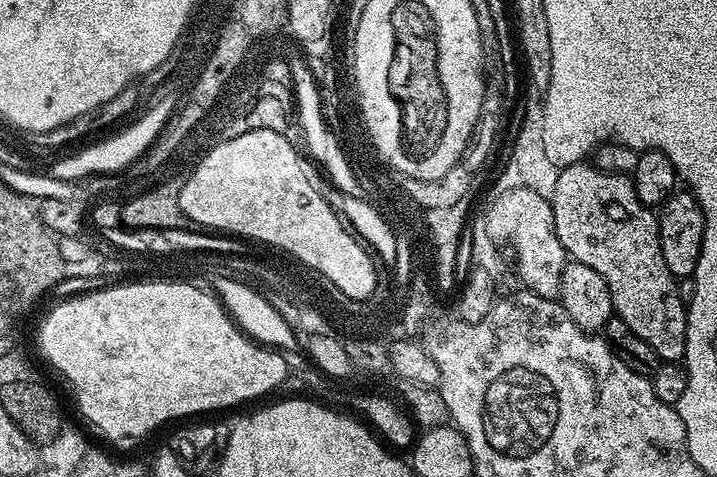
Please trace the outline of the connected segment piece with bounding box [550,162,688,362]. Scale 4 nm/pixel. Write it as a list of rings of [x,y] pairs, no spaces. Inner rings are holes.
[[[591,162],[571,164],[570,166],[559,169],[559,171],[555,173],[555,180],[550,185],[550,199],[552,201],[552,213],[554,214],[554,230],[562,242],[565,253],[567,253],[573,261],[590,266],[591,269],[596,270],[598,274],[605,279],[606,286],[609,287],[610,298],[612,299],[613,313],[615,313],[619,320],[626,322],[626,326],[630,326],[630,330],[634,334],[638,334],[638,338],[642,338],[642,342],[649,344],[654,351],[659,354],[661,361],[683,361],[684,343],[686,342],[686,326],[688,325],[686,302],[680,296],[677,277],[673,276],[671,270],[666,266],[666,258],[662,258],[660,222],[657,213],[653,211],[649,205],[640,201],[638,194],[634,190],[631,179],[629,179],[628,176],[619,176],[617,172],[603,172],[602,170],[598,170],[595,164]]]

